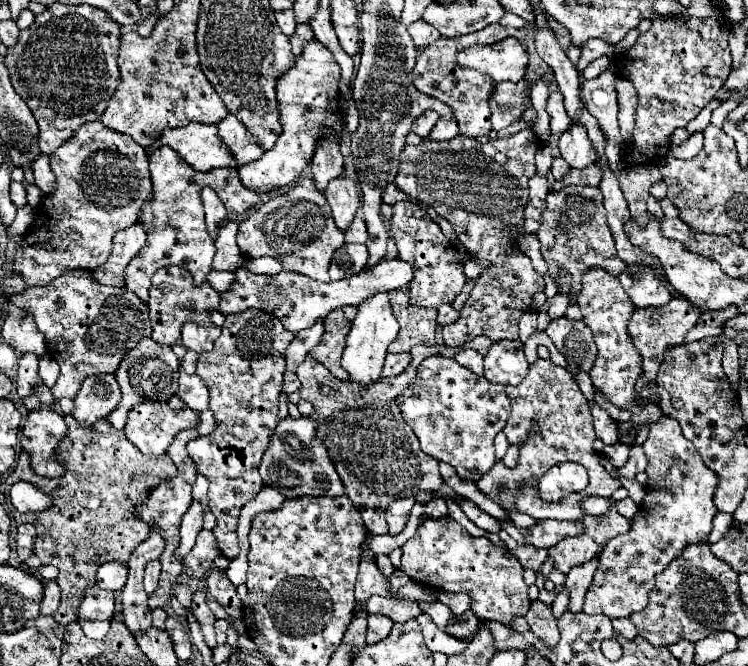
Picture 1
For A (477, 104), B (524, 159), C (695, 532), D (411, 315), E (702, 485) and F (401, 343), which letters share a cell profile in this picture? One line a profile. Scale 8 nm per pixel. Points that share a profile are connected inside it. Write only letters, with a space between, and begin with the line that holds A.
A
B
C E
D F

